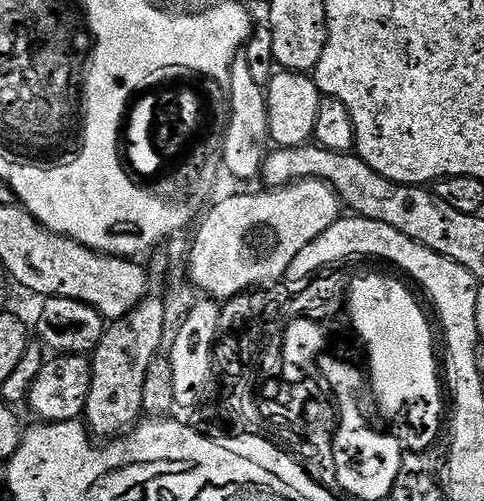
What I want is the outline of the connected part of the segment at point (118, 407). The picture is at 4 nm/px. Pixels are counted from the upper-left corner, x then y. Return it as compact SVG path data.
M148 295L132 312L115 318L107 326L105 335L94 350L91 358L92 388L88 395L84 421L95 438L114 439L139 424L143 414L144 378L148 363L160 353L164 309L163 298Z

